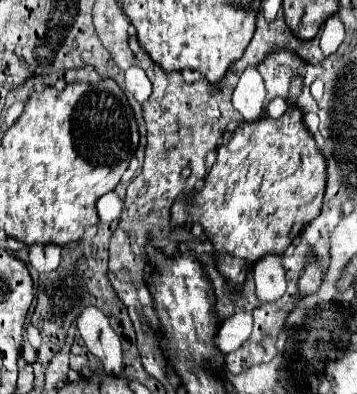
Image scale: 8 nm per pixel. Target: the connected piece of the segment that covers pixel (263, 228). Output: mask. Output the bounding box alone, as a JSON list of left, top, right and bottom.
[171,109,325,289]

